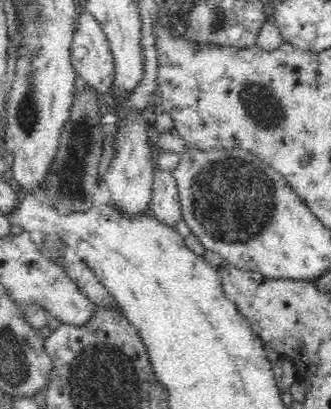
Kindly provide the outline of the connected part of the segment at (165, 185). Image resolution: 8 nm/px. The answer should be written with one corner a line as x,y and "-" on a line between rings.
160,168
154,171
148,212
167,226
176,226
183,219
176,178
169,171

